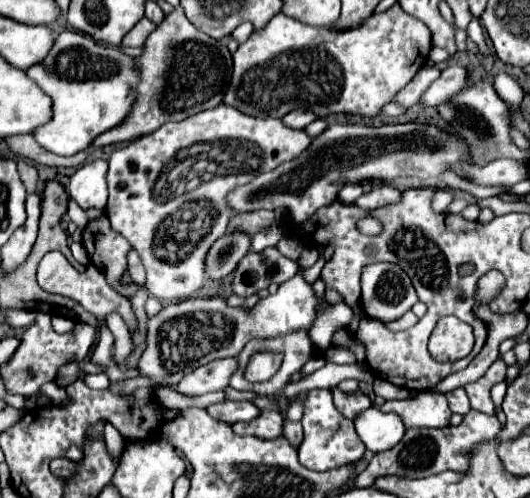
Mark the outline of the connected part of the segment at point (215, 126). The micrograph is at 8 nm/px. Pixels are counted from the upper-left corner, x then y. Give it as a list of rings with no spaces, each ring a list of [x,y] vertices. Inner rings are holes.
[[[221,105],[201,111],[179,123],[165,123],[157,131],[113,151],[107,171],[109,201],[105,213],[109,215],[113,229],[121,231],[121,235],[125,235],[131,247],[141,255],[147,269],[147,291],[159,301],[183,301],[199,291],[205,281],[207,249],[227,231],[231,219],[229,207],[225,207],[225,191],[231,191],[241,183],[249,183],[257,173],[271,171],[279,163],[297,157],[301,151],[305,151],[305,147],[309,147],[309,143],[311,137],[303,129],[289,129],[281,123],[281,119],[253,119],[249,115],[241,115],[241,111],[233,107]],[[227,139],[253,141],[263,151],[261,167],[247,175],[213,177],[209,183],[205,183],[205,199],[203,191],[199,189],[177,195],[165,203],[159,203],[153,197],[155,181],[179,149],[195,143]]]

